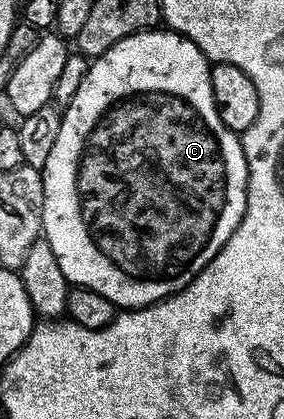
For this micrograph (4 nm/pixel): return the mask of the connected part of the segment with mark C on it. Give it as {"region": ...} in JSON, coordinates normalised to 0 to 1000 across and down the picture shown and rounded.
{"region":[[[563,74],[475,76],[465,86],[430,91],[430,100],[387,110],[387,119],[313,150],[310,172],[289,186],[289,205],[275,205],[275,224],[261,224],[261,234],[222,260],[190,358],[176,358],[176,377],[162,377],[162,396],[148,403],[148,563],[176,578],[176,597],[190,597],[204,635],[218,635],[218,654],[232,654],[243,680],[331,692],[331,702],[387,711],[387,721],[401,721],[423,740],[511,735],[518,726],[549,726],[648,690],[775,604],[782,587],[796,587],[810,558],[824,558],[852,530],[873,470],[866,368],[845,346],[845,325],[813,315],[782,282],[768,282],[754,215],[739,205],[746,167],[732,136],[630,76]]]}

